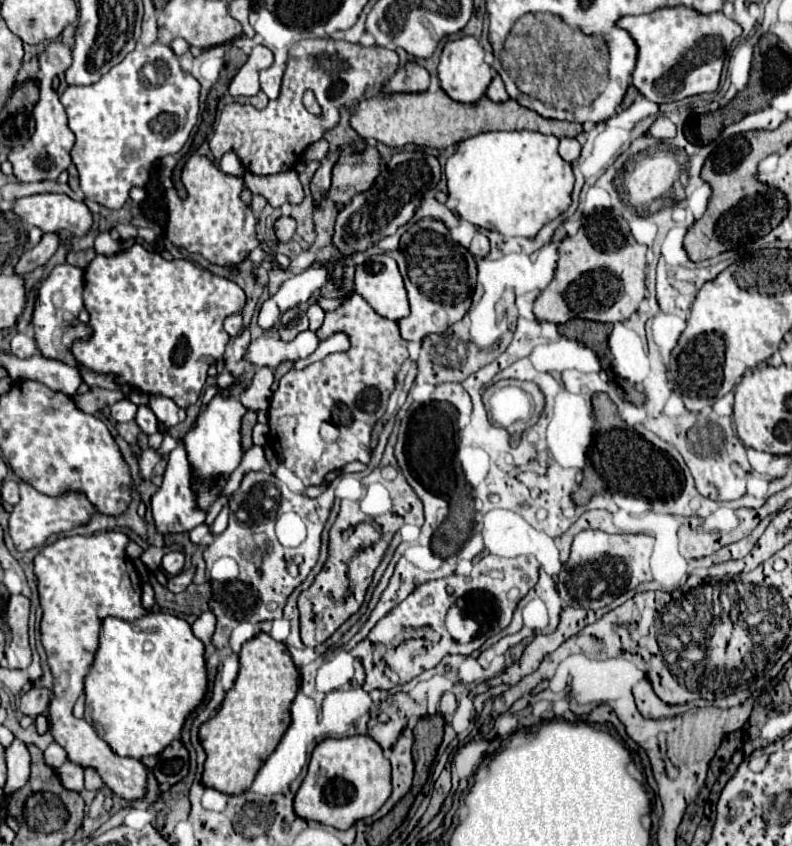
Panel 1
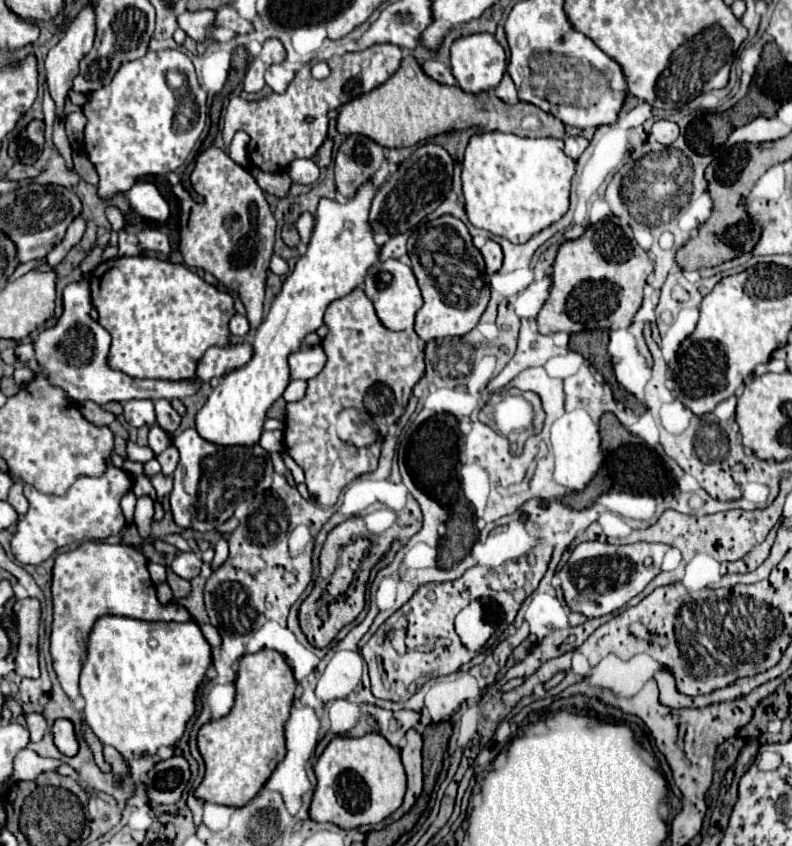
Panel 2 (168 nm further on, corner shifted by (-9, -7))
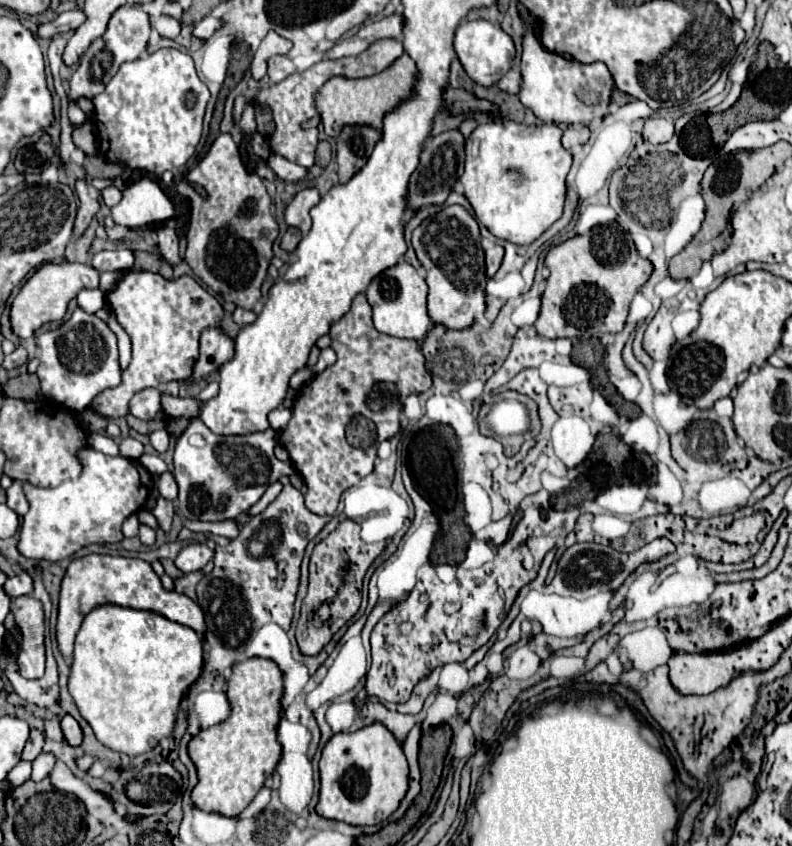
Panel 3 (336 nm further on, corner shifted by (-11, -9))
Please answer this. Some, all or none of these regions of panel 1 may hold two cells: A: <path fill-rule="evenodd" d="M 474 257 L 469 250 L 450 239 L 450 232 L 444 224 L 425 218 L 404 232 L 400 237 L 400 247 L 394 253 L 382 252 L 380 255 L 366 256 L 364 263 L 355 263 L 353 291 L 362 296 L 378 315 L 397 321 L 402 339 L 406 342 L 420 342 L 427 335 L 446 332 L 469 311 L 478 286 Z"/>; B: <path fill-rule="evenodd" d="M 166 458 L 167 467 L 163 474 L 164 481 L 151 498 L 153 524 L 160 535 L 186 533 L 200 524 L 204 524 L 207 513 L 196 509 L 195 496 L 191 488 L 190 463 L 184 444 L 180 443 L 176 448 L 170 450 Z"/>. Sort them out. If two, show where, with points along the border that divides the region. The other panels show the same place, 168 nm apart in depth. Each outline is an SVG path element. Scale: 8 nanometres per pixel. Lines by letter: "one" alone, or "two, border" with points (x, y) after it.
A: two, border (392, 253), (391, 255), (396, 261), (405, 286), (409, 309), (409, 313), (397, 322)
B: one

